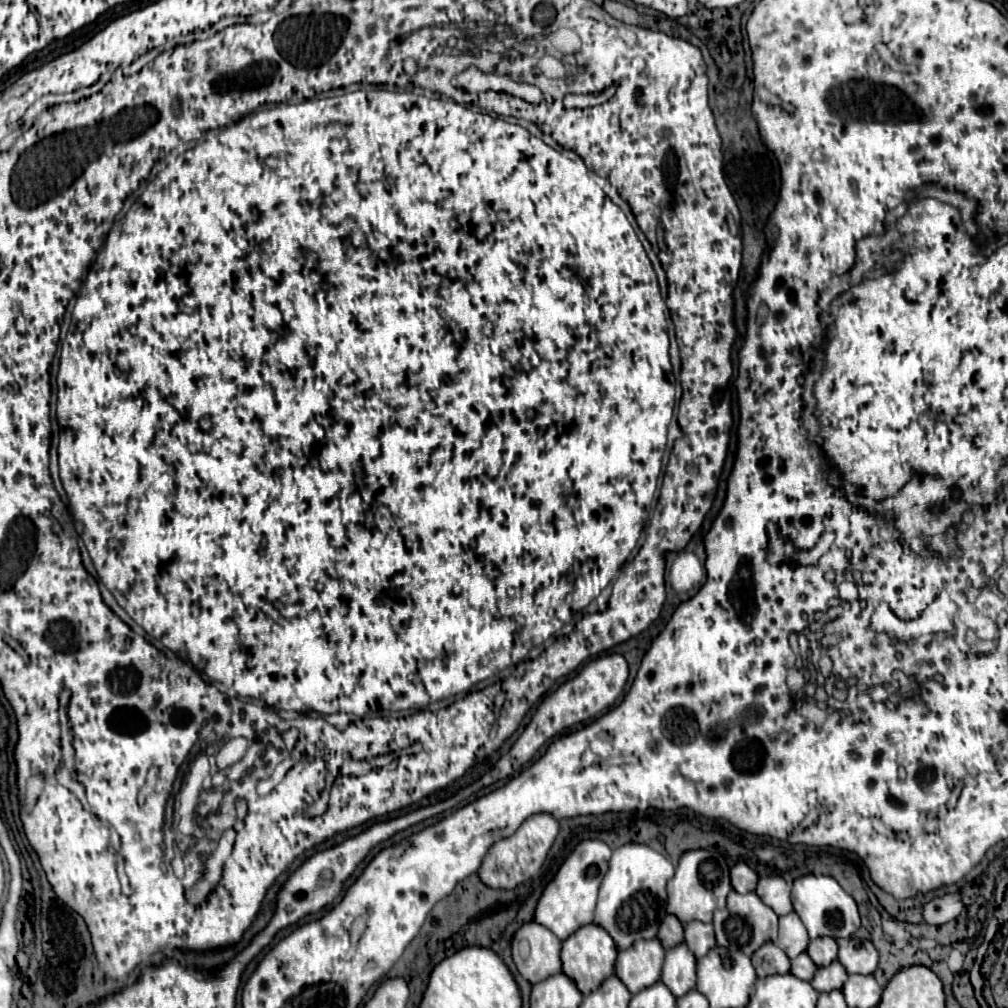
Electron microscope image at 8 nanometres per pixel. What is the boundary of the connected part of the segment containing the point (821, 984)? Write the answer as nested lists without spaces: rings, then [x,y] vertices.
[[[833,960],[829,966],[817,968],[817,972],[815,972],[813,980],[811,980],[811,986],[813,986],[817,992],[831,992],[831,990],[843,988],[845,982],[847,982],[847,972],[845,972],[845,968],[841,966],[841,962]]]

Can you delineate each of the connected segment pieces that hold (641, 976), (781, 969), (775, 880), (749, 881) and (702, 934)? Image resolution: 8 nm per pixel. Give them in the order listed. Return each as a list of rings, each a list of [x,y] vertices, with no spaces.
[[[657,938],[637,940],[631,948],[619,950],[615,974],[631,994],[649,988],[661,978],[663,946]]]
[[[767,942],[763,948],[759,948],[759,952],[755,952],[751,956],[757,976],[771,976],[771,974],[787,974],[789,972],[789,958],[787,954],[775,946],[773,942]]]
[[[781,876],[761,878],[759,884],[757,884],[757,896],[769,908],[773,908],[773,912],[779,914],[779,916],[789,914],[793,910],[793,906],[791,906],[791,888],[787,886],[787,882]]]
[[[735,864],[731,868],[731,886],[737,892],[753,892],[757,884],[757,874],[747,864]]]
[[[699,920],[685,924],[685,944],[691,948],[695,958],[703,958],[711,948],[715,948],[713,924],[705,924]]]

